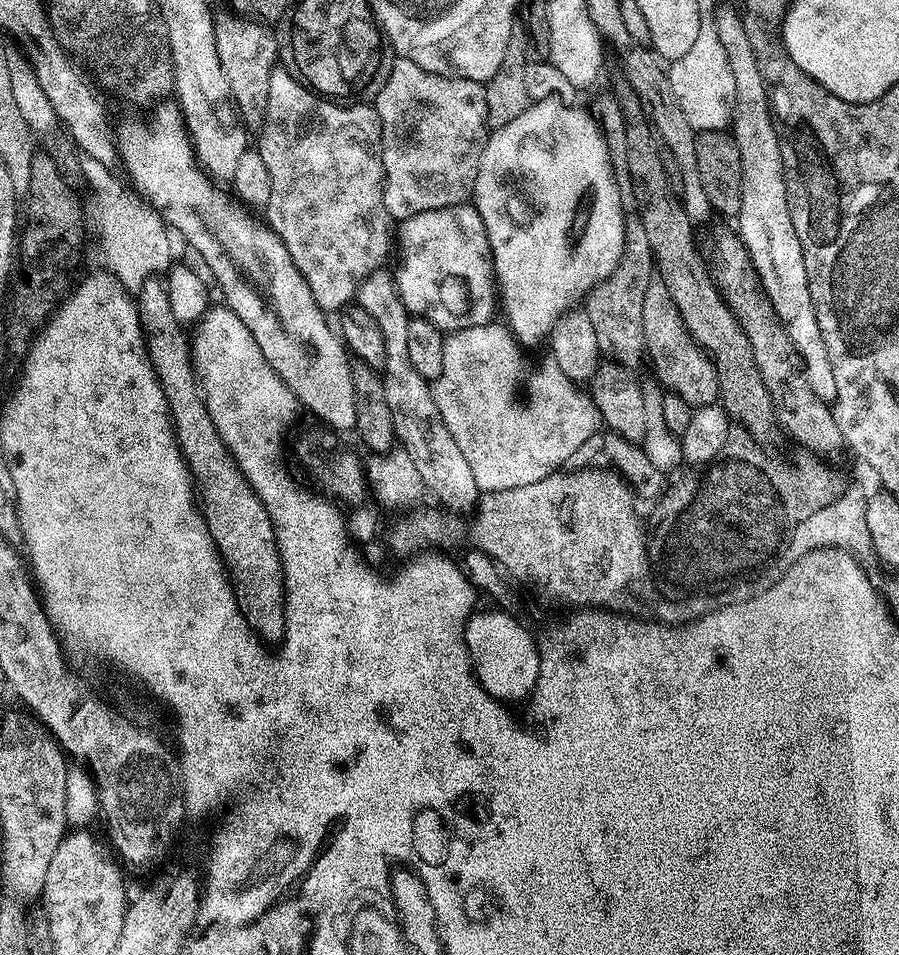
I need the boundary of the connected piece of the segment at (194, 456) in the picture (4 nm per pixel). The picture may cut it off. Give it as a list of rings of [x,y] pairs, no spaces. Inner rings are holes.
[[[157,277],[149,279],[136,295],[136,301],[147,354],[163,386],[177,444],[192,472],[208,534],[235,581],[244,585],[245,592],[251,597],[245,599],[244,610],[253,627],[260,630],[261,637],[277,641],[284,635],[283,572],[272,523],[209,416],[192,368],[190,340],[170,308],[165,283]]]

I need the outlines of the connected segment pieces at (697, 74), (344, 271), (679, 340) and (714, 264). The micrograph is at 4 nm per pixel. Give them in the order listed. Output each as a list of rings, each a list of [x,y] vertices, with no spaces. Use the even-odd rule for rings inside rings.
[[[705,23],[698,30],[695,39],[686,54],[677,60],[671,61],[666,68],[670,90],[682,106],[682,114],[686,114],[686,122],[697,132],[718,132],[727,129],[732,122],[732,107],[734,106],[734,77],[730,75],[730,66],[726,62],[726,53],[722,50],[722,42],[718,42],[718,30],[715,23]]]
[[[276,72],[270,76],[270,94],[266,101],[264,121],[258,125],[260,143],[258,149],[266,169],[270,172],[270,198],[266,205],[266,222],[282,238],[286,250],[290,250],[290,258],[294,258],[294,266],[306,278],[306,286],[310,286],[310,294],[314,294],[314,302],[318,302],[320,309],[326,314],[336,314],[345,306],[353,303],[356,287],[365,276],[385,267],[388,260],[388,251],[394,248],[394,221],[384,205],[384,167],[380,153],[380,119],[375,107],[368,102],[337,102],[327,99],[313,91],[301,79],[285,76],[284,72]]]
[[[653,282],[646,290],[646,299],[642,305],[642,330],[644,331],[644,352],[647,359],[648,356],[652,359],[652,368],[657,376],[655,379],[671,395],[682,398],[682,402],[691,404],[693,409],[719,401],[718,374],[712,364],[712,358],[688,332],[664,283]]]
[[[735,231],[713,234],[708,252],[706,251],[706,265],[720,296],[732,311],[737,325],[746,334],[746,342],[750,342],[758,374],[762,374],[762,382],[766,384],[766,390],[770,390],[777,422],[791,428],[813,454],[832,452],[836,447],[841,447],[840,431],[838,424],[834,422],[829,401],[814,394],[814,390],[810,388],[802,358],[798,356],[794,343],[790,342],[780,321],[780,314],[774,310],[774,306],[770,306],[768,296],[761,288],[760,279],[754,270],[754,262]]]

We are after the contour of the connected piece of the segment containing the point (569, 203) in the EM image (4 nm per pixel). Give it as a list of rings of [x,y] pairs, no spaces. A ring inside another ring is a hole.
[[[534,100],[518,118],[506,122],[506,126],[495,129],[484,141],[482,158],[478,162],[478,178],[474,182],[471,203],[478,210],[486,226],[486,238],[492,251],[492,269],[496,272],[496,283],[502,295],[502,312],[508,315],[507,327],[521,345],[536,344],[549,335],[557,317],[573,302],[580,302],[587,297],[595,284],[600,284],[616,268],[624,253],[624,221],[626,205],[620,197],[620,187],[616,181],[613,153],[608,153],[608,144],[604,141],[604,132],[596,125],[596,120],[576,104],[565,104],[563,100]]]

